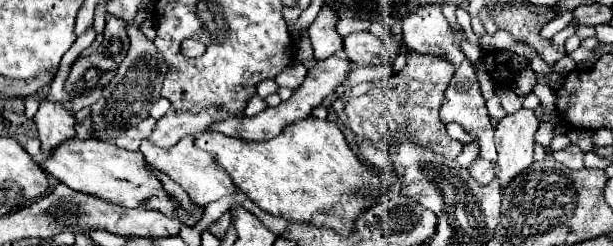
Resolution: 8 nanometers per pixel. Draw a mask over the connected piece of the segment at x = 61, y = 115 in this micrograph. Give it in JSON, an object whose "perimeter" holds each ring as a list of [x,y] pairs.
{"perimeter":[[[41,101],[41,107],[35,115],[35,125],[41,139],[41,153],[45,157],[51,157],[53,149],[59,147],[59,143],[75,137],[75,117],[61,107],[61,103],[45,103]]]}

